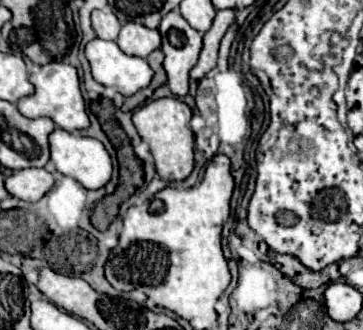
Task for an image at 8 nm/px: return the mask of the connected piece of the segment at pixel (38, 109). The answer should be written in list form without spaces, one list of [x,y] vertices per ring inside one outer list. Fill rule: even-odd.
[[[48,63],[44,67],[40,67],[36,73],[30,75],[30,83],[34,85],[34,93],[28,97],[22,97],[18,101],[20,105],[20,113],[28,119],[36,119],[36,117],[50,117],[58,127],[74,133],[74,131],[82,131],[86,127],[90,127],[90,119],[86,113],[86,103],[80,91],[80,79],[78,73],[72,65],[66,63]]]

